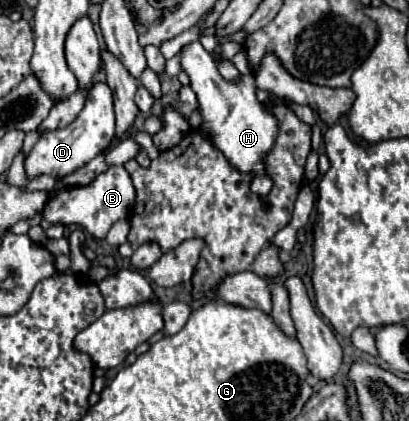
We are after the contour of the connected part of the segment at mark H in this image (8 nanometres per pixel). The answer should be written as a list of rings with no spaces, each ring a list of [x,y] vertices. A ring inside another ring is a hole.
[[[191,42],[183,48],[181,66],[187,72],[191,88],[199,100],[201,124],[197,126],[197,130],[205,132],[205,136],[211,138],[213,146],[223,152],[223,156],[235,170],[253,176],[251,190],[259,196],[261,202],[265,202],[273,188],[273,180],[267,172],[265,158],[275,146],[279,120],[269,108],[265,108],[257,100],[255,78],[251,74],[241,74],[237,80],[225,80],[219,74],[213,56],[201,46],[201,42]]]

